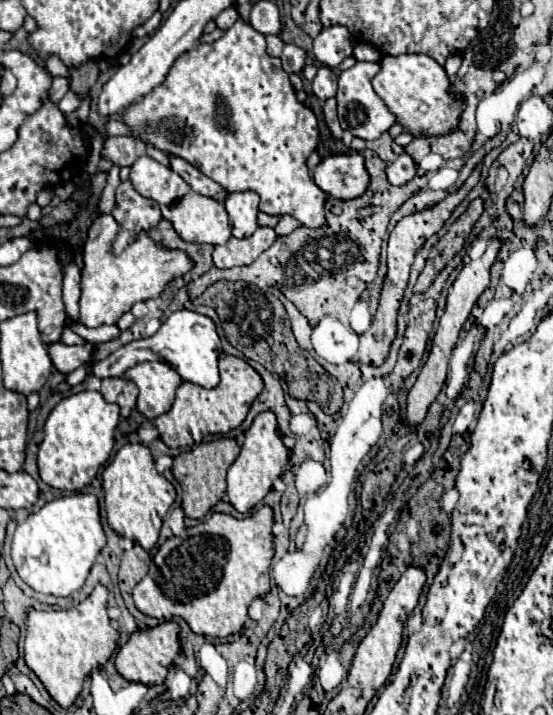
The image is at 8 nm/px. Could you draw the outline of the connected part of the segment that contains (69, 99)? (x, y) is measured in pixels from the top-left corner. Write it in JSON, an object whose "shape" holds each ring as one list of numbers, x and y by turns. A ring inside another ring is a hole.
{"shape":[[72,90,58,102,58,108,60,108,64,114,70,114,70,112,78,110,78,106,80,106,80,96,78,96,76,92,72,92]]}

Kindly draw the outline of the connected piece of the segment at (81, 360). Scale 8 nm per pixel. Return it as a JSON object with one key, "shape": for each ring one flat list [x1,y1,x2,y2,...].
{"shape":[[54,342,50,344,50,360,52,364,62,372,62,374,68,374,80,366,84,366,90,356,94,354,96,346,92,342,84,342,80,346,68,346,68,344,62,344,62,342]]}

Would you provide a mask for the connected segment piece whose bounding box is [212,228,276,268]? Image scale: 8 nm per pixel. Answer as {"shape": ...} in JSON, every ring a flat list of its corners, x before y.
{"shape":[[258,228,250,238,235,238,232,236,226,244,216,246,212,252,212,260,216,268,234,268,252,264,258,254,262,254,272,242,276,234,272,228]]}

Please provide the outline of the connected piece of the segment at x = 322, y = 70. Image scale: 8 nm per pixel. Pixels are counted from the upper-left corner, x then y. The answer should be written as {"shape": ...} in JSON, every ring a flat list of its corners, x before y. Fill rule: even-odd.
{"shape":[[320,66,316,78,312,80,312,88,314,88,314,94,318,96,318,100,324,102,326,98,336,94,336,74,328,66]]}

